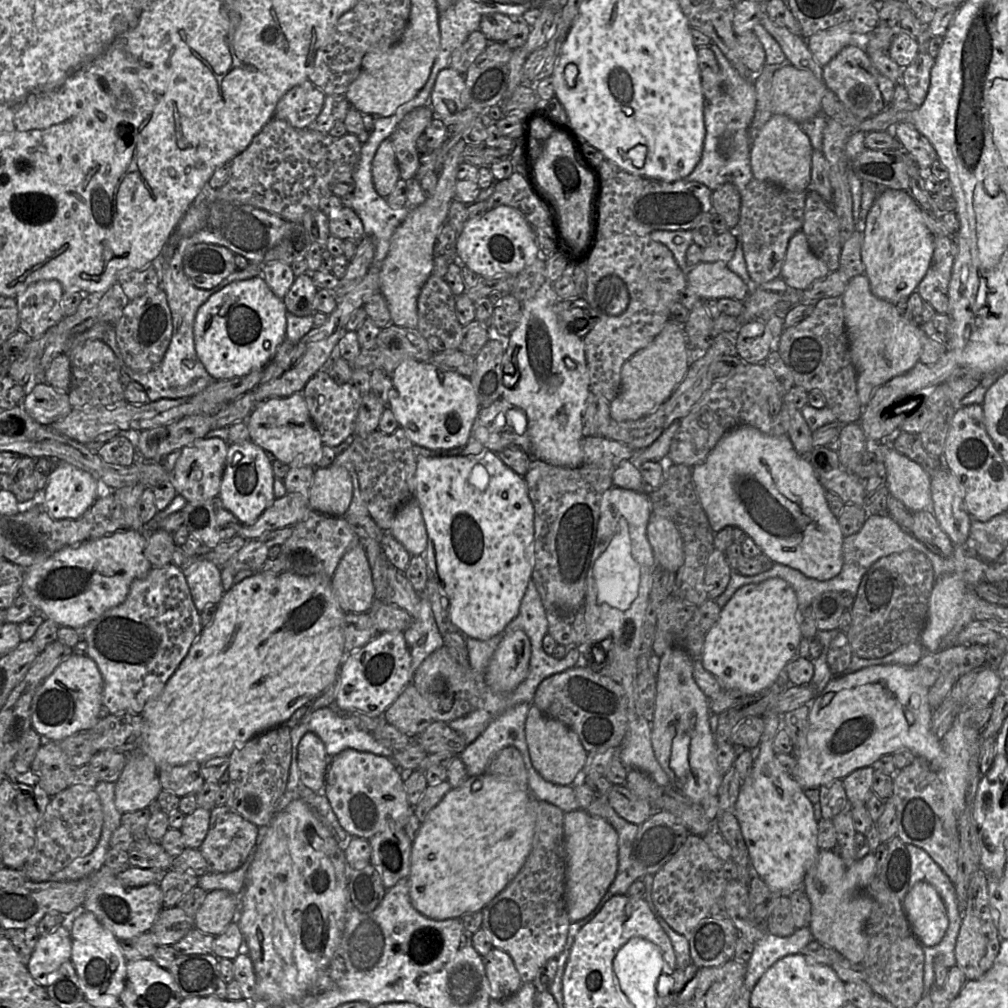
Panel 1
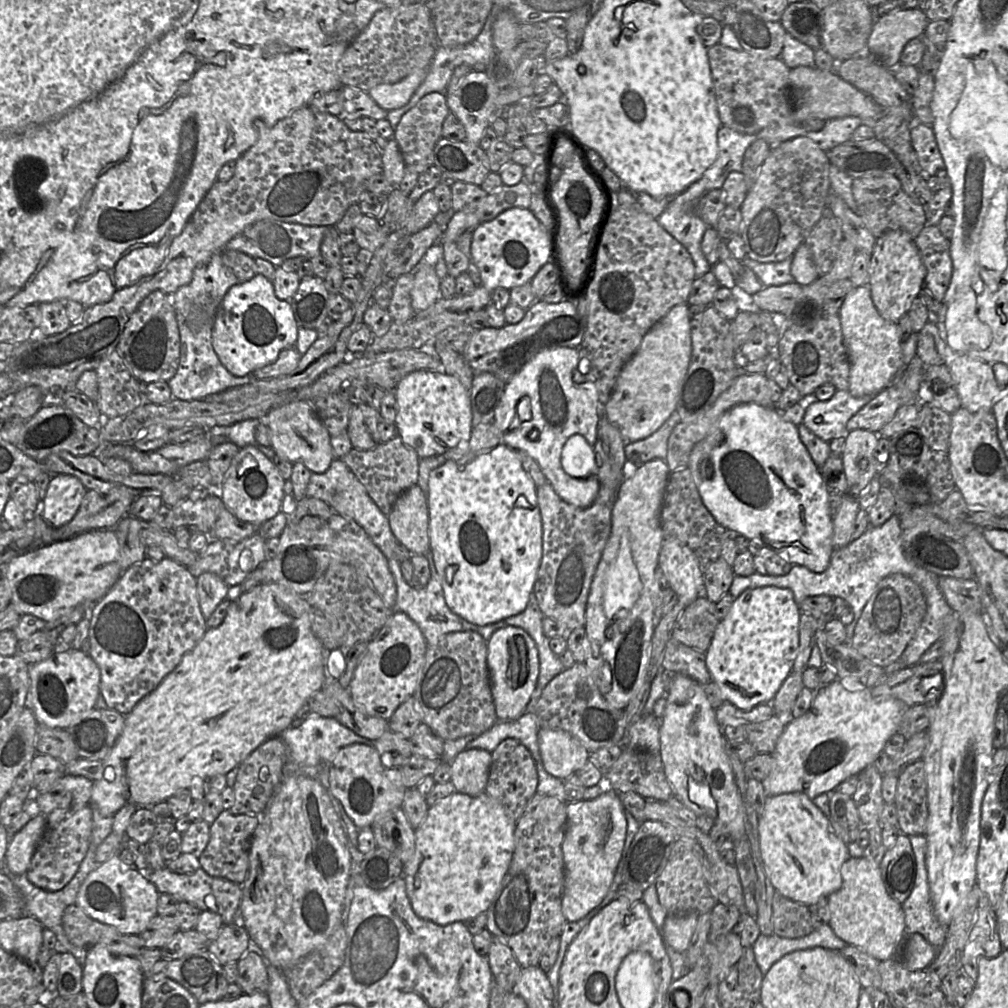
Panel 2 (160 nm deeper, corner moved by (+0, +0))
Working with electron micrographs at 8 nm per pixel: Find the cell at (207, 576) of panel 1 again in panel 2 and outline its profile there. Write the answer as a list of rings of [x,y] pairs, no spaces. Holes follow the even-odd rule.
[[[211,572],[198,576],[196,583],[199,606],[206,621],[219,603],[226,599],[229,585]]]

